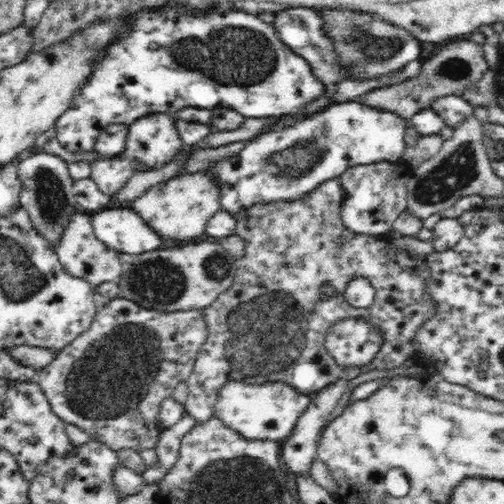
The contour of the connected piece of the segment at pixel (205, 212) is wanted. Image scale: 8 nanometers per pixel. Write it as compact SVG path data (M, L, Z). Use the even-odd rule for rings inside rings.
M208 172L182 173L168 182L150 187L144 194L132 201L132 208L145 224L155 230L161 238L182 242L204 234L209 220L221 210L219 184Z

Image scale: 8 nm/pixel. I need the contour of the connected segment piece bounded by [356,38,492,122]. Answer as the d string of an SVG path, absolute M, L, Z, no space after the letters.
M469 38L460 40L460 42L452 42L439 50L436 55L431 56L422 62L422 74L416 80L408 80L402 84L396 84L389 87L381 87L372 89L364 95L360 95L356 100L358 103L364 104L378 111L392 112L402 119L411 122L411 118L420 110L430 107L431 102L438 97L461 94L462 90L473 88L476 82L484 77L488 70L492 70L492 64L487 61L483 47L471 42Z

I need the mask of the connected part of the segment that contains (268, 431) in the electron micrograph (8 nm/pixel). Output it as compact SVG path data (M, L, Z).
M230 381L220 386L214 416L228 429L235 430L248 440L278 441L292 434L297 418L300 418L308 405L308 395L300 394L288 383L278 381L252 385L252 382Z

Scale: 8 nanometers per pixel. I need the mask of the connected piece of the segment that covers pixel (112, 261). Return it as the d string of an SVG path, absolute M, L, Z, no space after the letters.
M79 209L70 216L68 224L64 226L62 236L57 241L57 257L64 266L65 272L77 278L84 278L86 281L98 288L102 282L118 281L122 274L123 264L118 261L118 251L106 246L93 233L91 214Z

